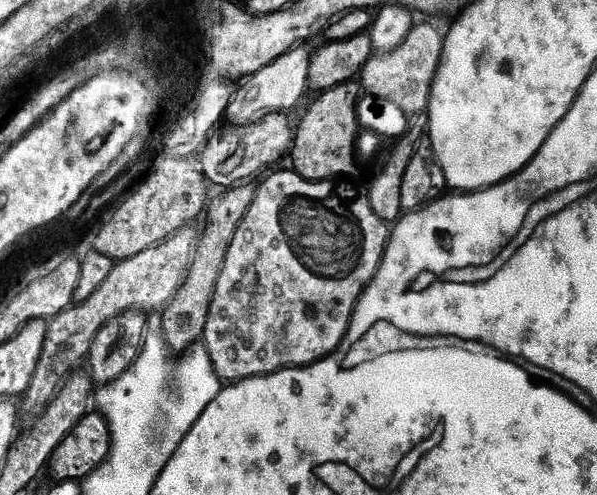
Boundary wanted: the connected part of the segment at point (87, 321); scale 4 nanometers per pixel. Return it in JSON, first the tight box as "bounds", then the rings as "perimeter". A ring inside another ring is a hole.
{"bounds":[24,228,195,408],"perimeter":[[[187,228],[156,248],[140,252],[140,256],[121,259],[112,268],[108,280],[104,280],[104,284],[100,284],[100,288],[96,288],[88,300],[75,302],[55,318],[49,319],[44,352],[40,352],[40,364],[36,364],[36,376],[32,376],[32,384],[26,389],[24,401],[35,408],[46,406],[59,386],[81,367],[78,365],[81,362],[83,365],[89,359],[92,344],[108,320],[129,310],[158,312],[166,307],[186,279],[195,245],[195,231]]]}

